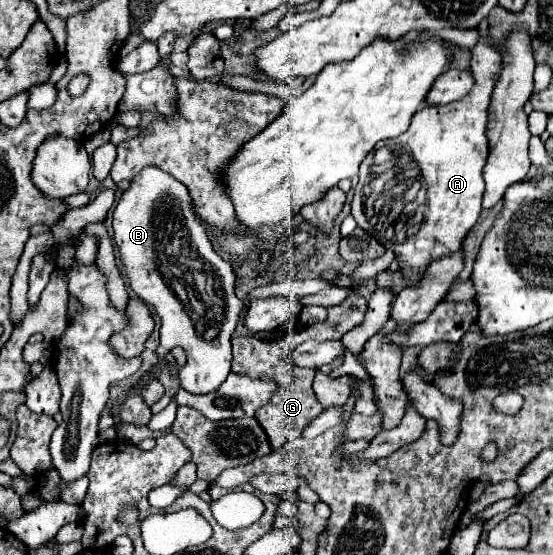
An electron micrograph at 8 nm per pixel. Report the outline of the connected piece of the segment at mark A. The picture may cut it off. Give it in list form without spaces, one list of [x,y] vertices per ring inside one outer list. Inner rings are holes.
[[[482,38],[471,53],[470,71],[472,72],[473,66],[475,80],[472,94],[444,106],[424,106],[414,114],[408,130],[400,134],[400,138],[378,142],[376,150],[372,150],[372,154],[368,154],[360,166],[360,182],[352,204],[352,216],[362,230],[384,242],[386,248],[392,248],[406,270],[414,270],[404,274],[418,276],[430,260],[460,250],[462,240],[476,224],[482,210],[482,170],[490,152],[486,136],[490,94],[502,58],[498,52],[494,52],[494,48],[486,46]],[[374,168],[376,192],[374,188],[368,192],[368,184],[374,178]],[[412,188],[418,192],[410,192]],[[374,194],[376,204],[372,202]],[[418,238],[434,240],[436,246],[430,252],[418,252],[414,248],[414,242]]]

